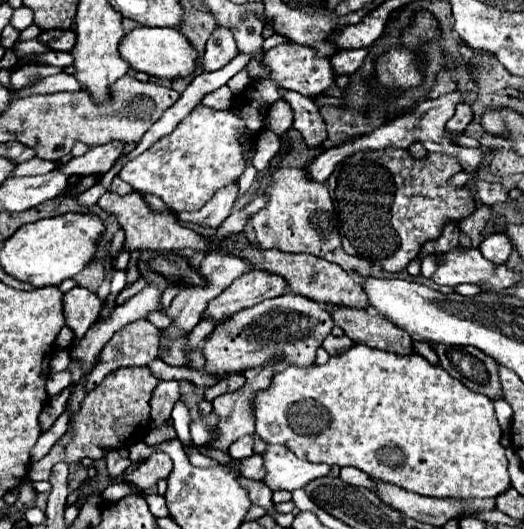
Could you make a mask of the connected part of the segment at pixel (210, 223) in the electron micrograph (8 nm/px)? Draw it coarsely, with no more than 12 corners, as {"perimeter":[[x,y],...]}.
{"perimeter":[[238,186],[218,190],[198,212],[176,212],[180,222],[218,228],[228,218]]}

